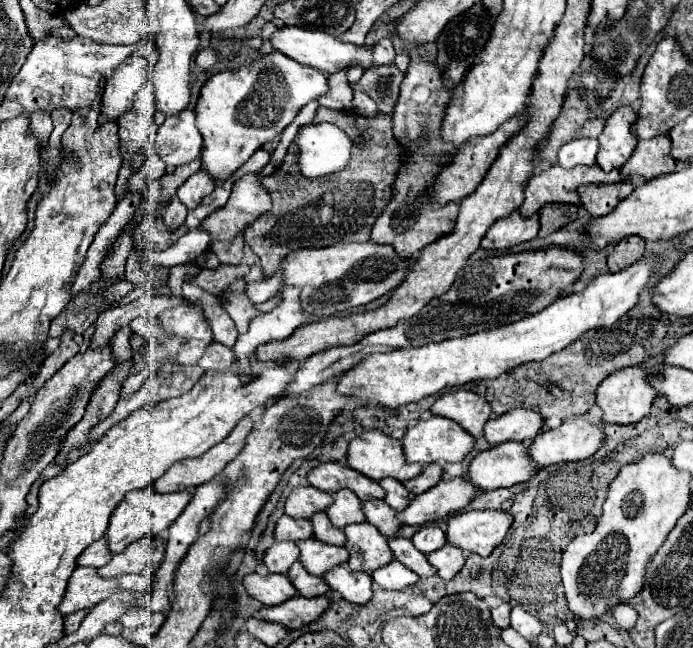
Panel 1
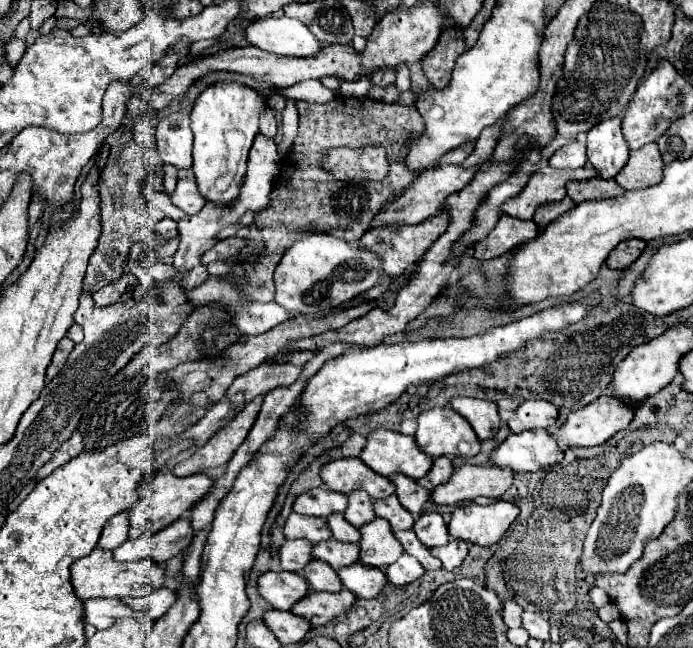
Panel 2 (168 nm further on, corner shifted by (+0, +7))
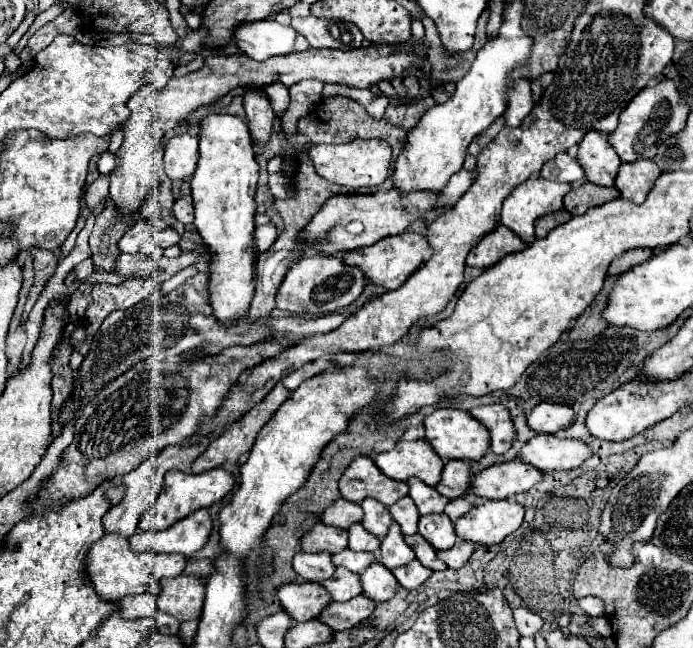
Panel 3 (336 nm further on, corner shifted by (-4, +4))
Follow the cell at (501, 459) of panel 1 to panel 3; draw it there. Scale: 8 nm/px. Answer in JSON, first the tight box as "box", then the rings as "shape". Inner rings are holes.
{"box":[520,434,592,472],"shape":[[[538,434],[520,448],[520,460],[540,472],[574,470],[592,456],[590,448],[580,440],[562,440],[554,434]]]}

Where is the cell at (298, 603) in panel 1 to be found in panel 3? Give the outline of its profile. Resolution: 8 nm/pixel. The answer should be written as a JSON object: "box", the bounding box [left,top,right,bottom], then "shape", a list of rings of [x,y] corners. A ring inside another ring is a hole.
{"box":[318,596,376,630],"shape":[[[356,596],[348,602],[330,602],[328,608],[324,608],[318,616],[318,620],[322,624],[328,624],[332,630],[348,630],[360,622],[364,622],[372,610],[374,610],[376,602],[368,600],[366,596]]]}

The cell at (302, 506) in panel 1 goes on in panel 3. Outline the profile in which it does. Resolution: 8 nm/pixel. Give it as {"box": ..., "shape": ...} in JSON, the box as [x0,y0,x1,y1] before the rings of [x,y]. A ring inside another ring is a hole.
{"box":[322,498,362,528],"shape":[[[338,498],[336,502],[332,502],[324,514],[322,514],[322,524],[326,526],[336,526],[336,528],[348,528],[354,522],[362,520],[362,508],[360,504],[352,504],[344,498]]]}

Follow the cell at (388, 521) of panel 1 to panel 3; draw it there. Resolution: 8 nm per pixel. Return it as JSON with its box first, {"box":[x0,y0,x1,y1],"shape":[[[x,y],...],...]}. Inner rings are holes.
{"box":[388,496,418,534],"shape":[[[404,496],[400,498],[396,504],[388,506],[390,514],[392,514],[392,520],[400,524],[402,528],[402,534],[416,534],[418,532],[418,510],[416,510],[416,504]]]}

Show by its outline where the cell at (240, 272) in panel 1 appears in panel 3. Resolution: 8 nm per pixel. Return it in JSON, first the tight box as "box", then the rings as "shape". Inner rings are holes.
{"box":[116,254,156,276],"shape":[[[122,254],[116,264],[116,272],[120,272],[122,276],[126,276],[128,272],[136,276],[152,276],[156,274],[156,270],[156,262],[146,254]]]}

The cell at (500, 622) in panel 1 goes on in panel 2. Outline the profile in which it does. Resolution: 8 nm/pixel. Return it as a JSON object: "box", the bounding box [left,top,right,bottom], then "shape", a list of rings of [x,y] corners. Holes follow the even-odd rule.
{"box":[504,601,522,627],"shape":[[[504,601],[504,623],[508,627],[520,627],[522,625],[522,607],[514,601]]]}

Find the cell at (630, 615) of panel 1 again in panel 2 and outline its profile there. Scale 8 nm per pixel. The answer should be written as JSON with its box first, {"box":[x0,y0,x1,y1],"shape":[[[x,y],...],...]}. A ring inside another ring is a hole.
{"box":[598,603,620,623],"shape":[[[608,603],[608,605],[604,605],[604,607],[600,607],[600,609],[598,609],[598,617],[600,617],[604,623],[612,623],[612,621],[620,619],[620,613],[618,613],[616,605]]]}

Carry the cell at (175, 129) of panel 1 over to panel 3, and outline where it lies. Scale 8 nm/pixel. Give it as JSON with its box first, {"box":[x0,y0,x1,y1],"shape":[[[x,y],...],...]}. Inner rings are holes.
{"box":[164,134,198,180],"shape":[[[178,134],[164,148],[164,168],[170,180],[184,180],[194,174],[198,162],[198,138]]]}

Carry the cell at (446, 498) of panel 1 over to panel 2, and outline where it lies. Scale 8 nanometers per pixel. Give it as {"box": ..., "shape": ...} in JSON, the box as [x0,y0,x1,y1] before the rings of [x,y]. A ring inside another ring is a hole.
{"box":[432,465,512,505],"shape":[[[462,465],[448,483],[432,491],[432,501],[438,505],[456,505],[478,497],[500,499],[512,487],[512,481],[512,469],[500,469],[498,465]]]}

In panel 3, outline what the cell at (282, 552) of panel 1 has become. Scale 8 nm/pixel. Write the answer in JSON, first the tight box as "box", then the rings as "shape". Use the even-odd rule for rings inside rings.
{"box":[292,552,336,582],"shape":[[[298,552],[292,560],[292,568],[306,582],[322,582],[336,570],[334,564],[330,562],[328,552],[318,552],[318,554]]]}

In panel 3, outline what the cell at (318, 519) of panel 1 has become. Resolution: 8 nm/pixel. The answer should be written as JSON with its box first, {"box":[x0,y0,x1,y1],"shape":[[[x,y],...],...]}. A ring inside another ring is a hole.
{"box":[348,524,380,552],"shape":[[[352,524],[348,528],[348,548],[374,552],[378,546],[380,546],[380,540],[376,536],[368,534],[360,524]]]}

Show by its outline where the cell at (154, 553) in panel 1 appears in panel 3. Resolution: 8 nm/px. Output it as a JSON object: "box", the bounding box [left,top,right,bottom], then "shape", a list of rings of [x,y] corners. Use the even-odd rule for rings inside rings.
{"box":[130,510,212,558],"shape":[[[196,510],[192,516],[186,516],[184,520],[176,522],[172,528],[166,528],[164,532],[138,532],[130,538],[130,548],[136,554],[154,550],[154,552],[178,552],[186,558],[190,558],[194,552],[198,552],[212,530],[212,520],[208,510]]]}

